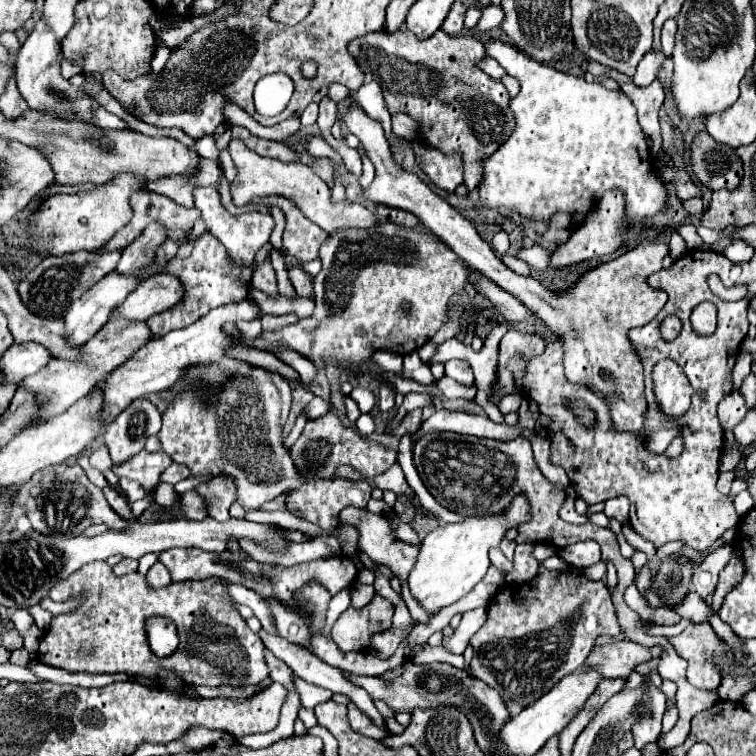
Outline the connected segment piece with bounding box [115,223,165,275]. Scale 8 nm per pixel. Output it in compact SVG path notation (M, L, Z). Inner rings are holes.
M151 223L141 237L125 247L115 267L115 273L131 275L143 271L153 261L153 255L161 247L161 243L165 243L165 231L159 227L159 223Z

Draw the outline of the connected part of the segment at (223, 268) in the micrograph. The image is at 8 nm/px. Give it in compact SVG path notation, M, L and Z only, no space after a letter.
M209 231L199 235L193 241L193 251L187 259L171 259L165 265L165 273L177 277L183 285L183 299L169 311L163 311L159 315L149 317L145 323L151 329L153 335L165 335L173 329L181 329L197 321L201 315L207 315L213 307L227 305L227 303L239 303L249 293L249 281L253 275L251 265L237 265L229 259L225 245L221 245Z

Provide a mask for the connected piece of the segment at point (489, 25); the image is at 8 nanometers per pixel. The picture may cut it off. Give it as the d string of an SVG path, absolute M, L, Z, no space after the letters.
M489 5L482 9L482 15L478 24L474 27L474 32L488 32L495 27L499 27L504 19L504 12L500 5Z

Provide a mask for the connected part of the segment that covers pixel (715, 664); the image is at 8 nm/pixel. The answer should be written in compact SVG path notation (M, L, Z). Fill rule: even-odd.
M705 621L689 625L677 637L669 637L669 643L675 647L677 655L681 655L687 661L687 679L689 679L689 683L699 687L699 689L705 689L705 691L713 691L713 689L719 687L721 677L723 677L721 673L727 667L739 665L737 659L735 659L735 651L729 647L729 643L725 639L721 639L713 631L713 627Z

